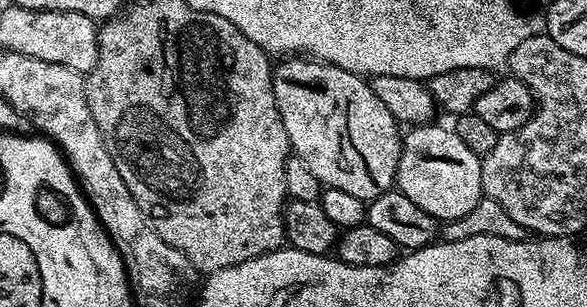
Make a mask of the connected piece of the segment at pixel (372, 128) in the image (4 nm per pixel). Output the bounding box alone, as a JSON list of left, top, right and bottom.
[273,57,403,201]

